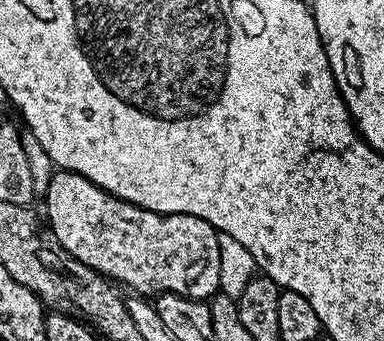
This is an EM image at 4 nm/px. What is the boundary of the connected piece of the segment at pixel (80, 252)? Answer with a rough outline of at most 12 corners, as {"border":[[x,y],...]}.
{"border":[[57,169],[42,203],[72,258],[136,296],[211,299],[220,234]]}

